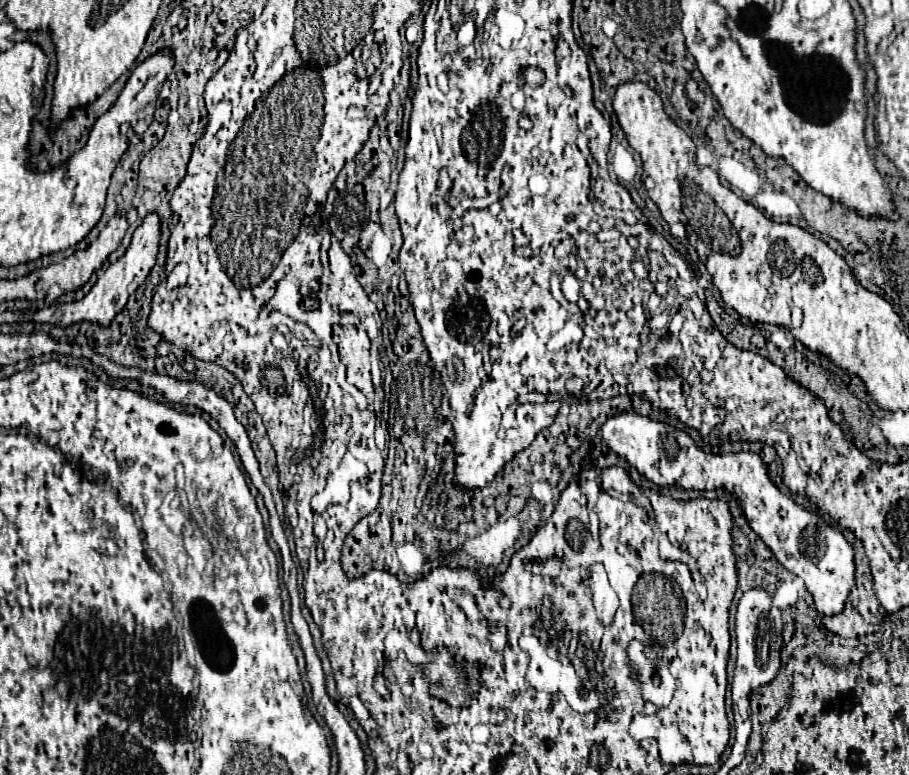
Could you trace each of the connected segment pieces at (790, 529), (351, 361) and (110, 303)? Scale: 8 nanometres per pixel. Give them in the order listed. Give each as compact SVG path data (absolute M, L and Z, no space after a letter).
M634 412L610 418L602 426L602 444L656 486L678 486L682 490L724 488L730 492L750 528L774 552L776 560L804 580L806 590L814 598L816 610L826 616L844 610L846 598L854 586L854 558L850 544L840 530L828 526L818 514L798 506L790 496L784 496L768 478L758 454L738 452L722 456L704 452L702 448L696 448L694 440L686 432Z
M335 326L333 328L333 340L342 355L342 362L346 367L346 379L366 396L369 405L374 401L378 421L382 419L384 398L378 394L375 397L369 360L370 341L366 339L366 336L365 330L358 331L357 326Z
M148 214L144 218L144 222L136 228L126 254L120 260L116 260L114 264L110 264L110 268L99 277L89 293L81 299L82 320L90 320L94 324L108 326L116 318L116 314L122 312L130 292L136 292L138 286L144 284L150 268L154 266L156 254L158 254L158 242L160 242L160 220L158 220L158 214Z

